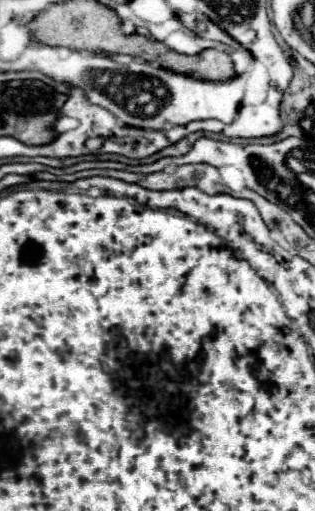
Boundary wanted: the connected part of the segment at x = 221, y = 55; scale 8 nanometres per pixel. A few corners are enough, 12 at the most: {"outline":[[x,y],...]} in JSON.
{"outline":[[205,49],[191,57],[191,71],[203,79],[231,79],[235,71],[225,51]]}

